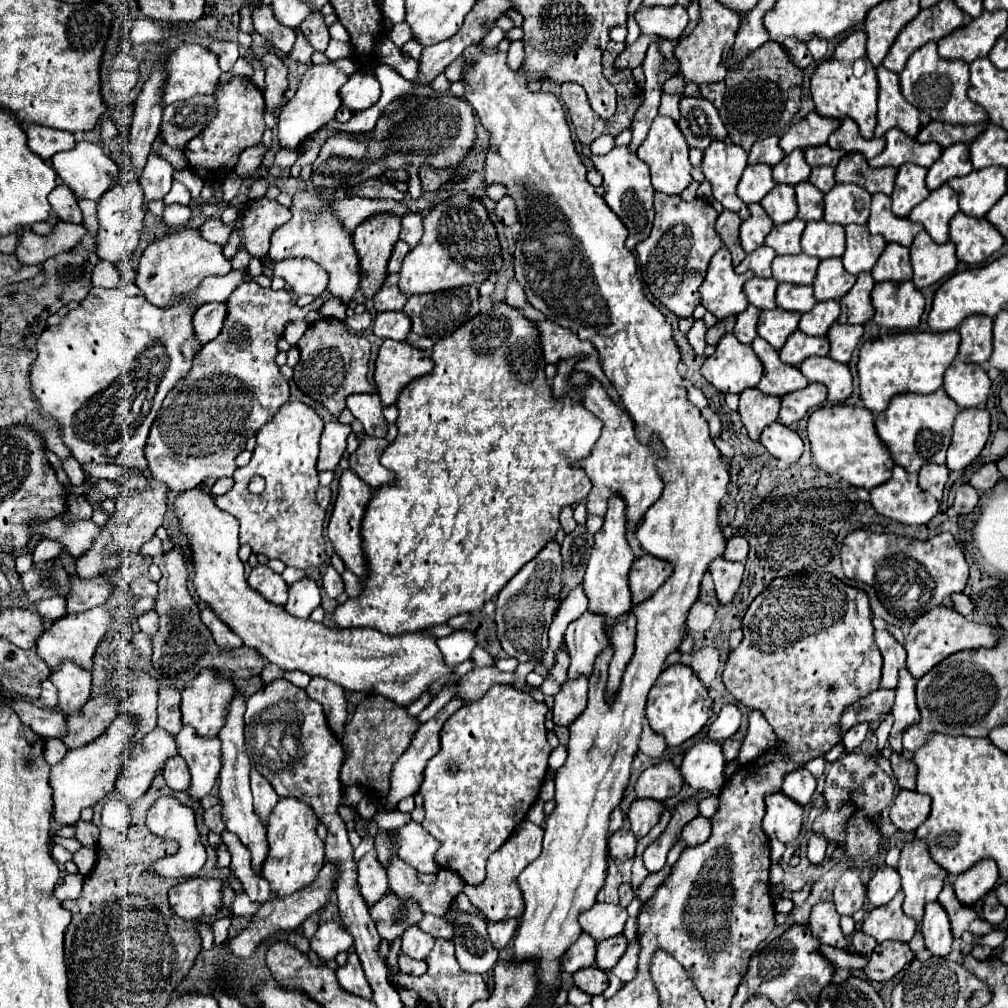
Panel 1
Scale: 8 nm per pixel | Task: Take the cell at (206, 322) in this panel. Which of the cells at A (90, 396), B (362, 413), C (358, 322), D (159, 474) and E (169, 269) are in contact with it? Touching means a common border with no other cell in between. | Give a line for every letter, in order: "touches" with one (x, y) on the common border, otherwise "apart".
A: touches (195, 313)
B: apart
C: apart
D: touches (224, 324)
E: apart

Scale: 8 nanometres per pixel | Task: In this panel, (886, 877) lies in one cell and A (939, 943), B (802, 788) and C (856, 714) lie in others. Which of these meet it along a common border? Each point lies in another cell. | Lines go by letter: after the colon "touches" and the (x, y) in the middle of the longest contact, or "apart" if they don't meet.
A: apart
B: apart
C: apart

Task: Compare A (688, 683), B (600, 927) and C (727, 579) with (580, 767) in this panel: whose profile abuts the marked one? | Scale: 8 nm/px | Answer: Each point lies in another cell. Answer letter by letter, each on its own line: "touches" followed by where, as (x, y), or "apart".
A: touches (649, 691)
B: touches (581, 913)
C: touches (713, 559)

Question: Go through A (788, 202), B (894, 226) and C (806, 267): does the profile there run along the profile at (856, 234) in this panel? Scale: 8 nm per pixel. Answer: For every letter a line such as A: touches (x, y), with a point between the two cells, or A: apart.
A: apart
B: touches (876, 233)
C: apart

